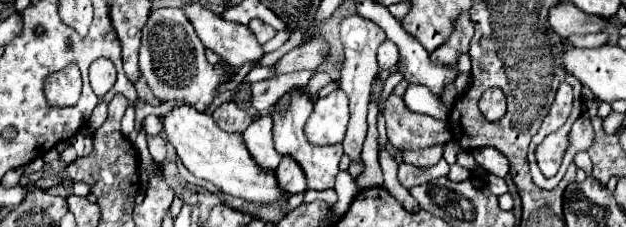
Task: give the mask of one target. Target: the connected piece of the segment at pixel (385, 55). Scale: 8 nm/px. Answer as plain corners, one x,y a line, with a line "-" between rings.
385,40
381,46
379,46
379,52
377,52
377,60
379,60
379,70
389,70
397,64
399,60
399,50
393,42

